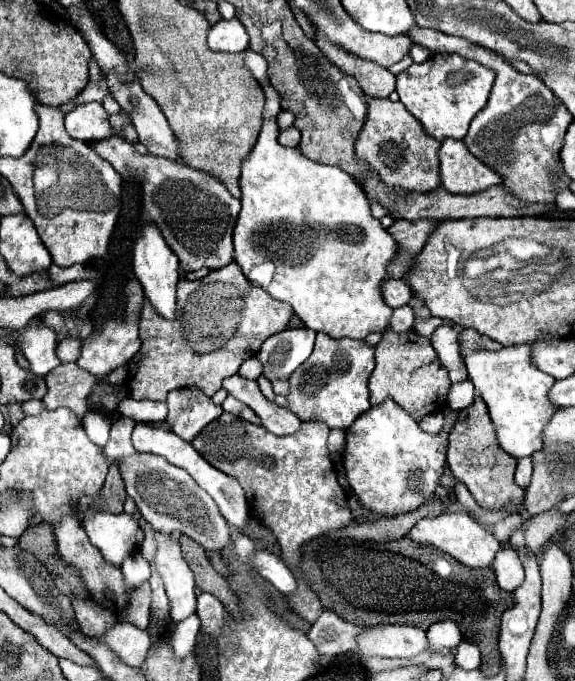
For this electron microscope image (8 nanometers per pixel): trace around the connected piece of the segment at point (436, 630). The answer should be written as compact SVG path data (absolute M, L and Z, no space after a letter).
M445 620L431 625L427 631L427 638L431 644L431 652L441 652L445 648L455 648L461 642L461 634L455 622Z

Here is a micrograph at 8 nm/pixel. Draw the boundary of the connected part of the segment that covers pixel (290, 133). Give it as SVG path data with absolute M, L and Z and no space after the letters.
M287 128L287 130L281 130L279 132L279 144L281 146L297 146L299 144L299 130L297 128Z

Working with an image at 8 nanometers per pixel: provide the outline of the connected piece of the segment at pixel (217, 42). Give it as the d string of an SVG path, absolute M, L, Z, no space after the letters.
M237 18L219 20L211 28L211 50L215 52L243 52L247 44L249 36Z

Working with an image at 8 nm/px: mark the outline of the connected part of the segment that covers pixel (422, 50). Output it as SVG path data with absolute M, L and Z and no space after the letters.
M413 44L411 50L409 50L413 62L425 62L429 56L431 56L431 50L427 46L421 46L421 44Z

